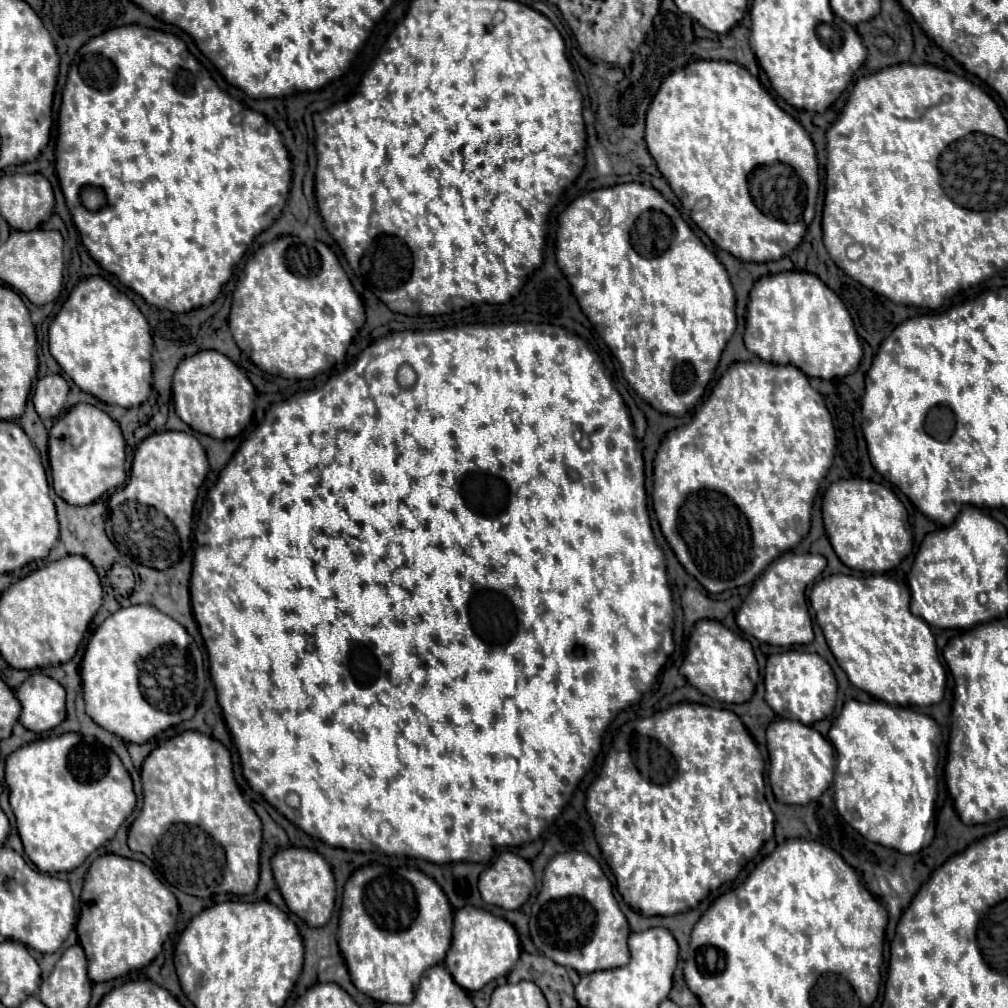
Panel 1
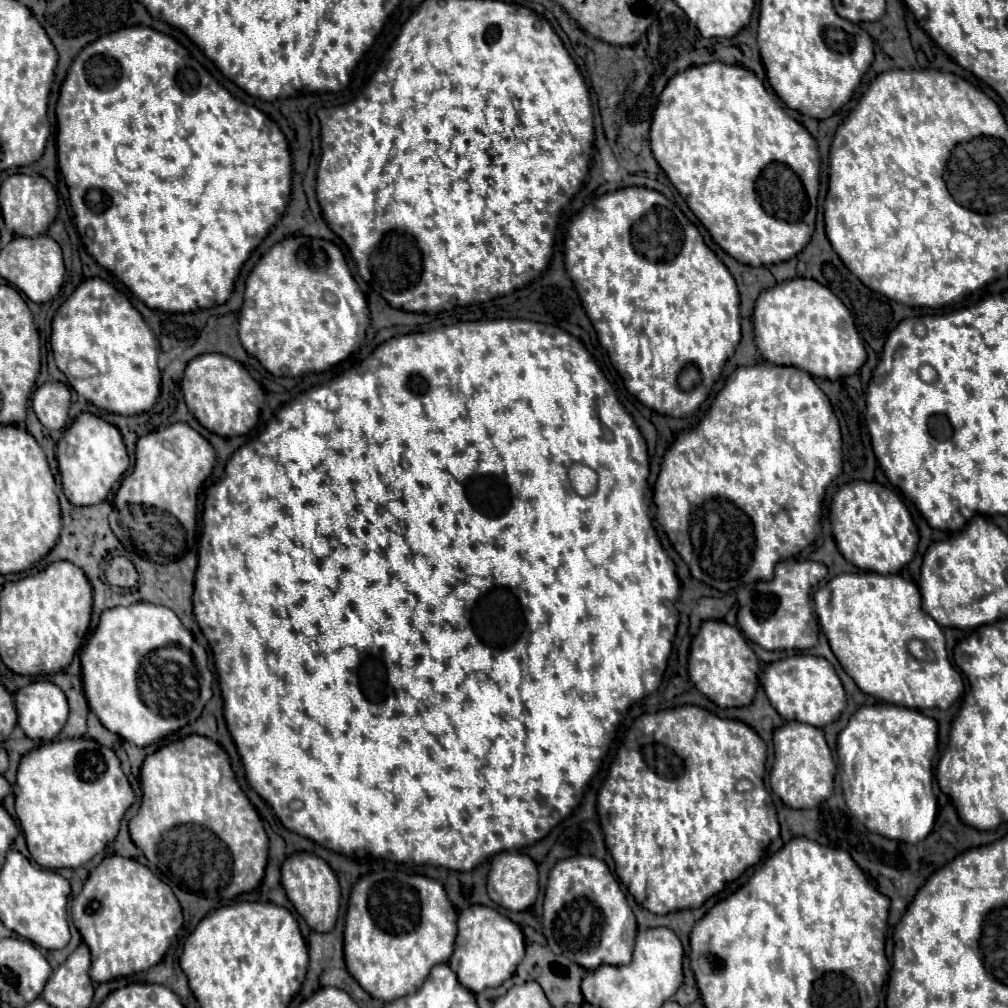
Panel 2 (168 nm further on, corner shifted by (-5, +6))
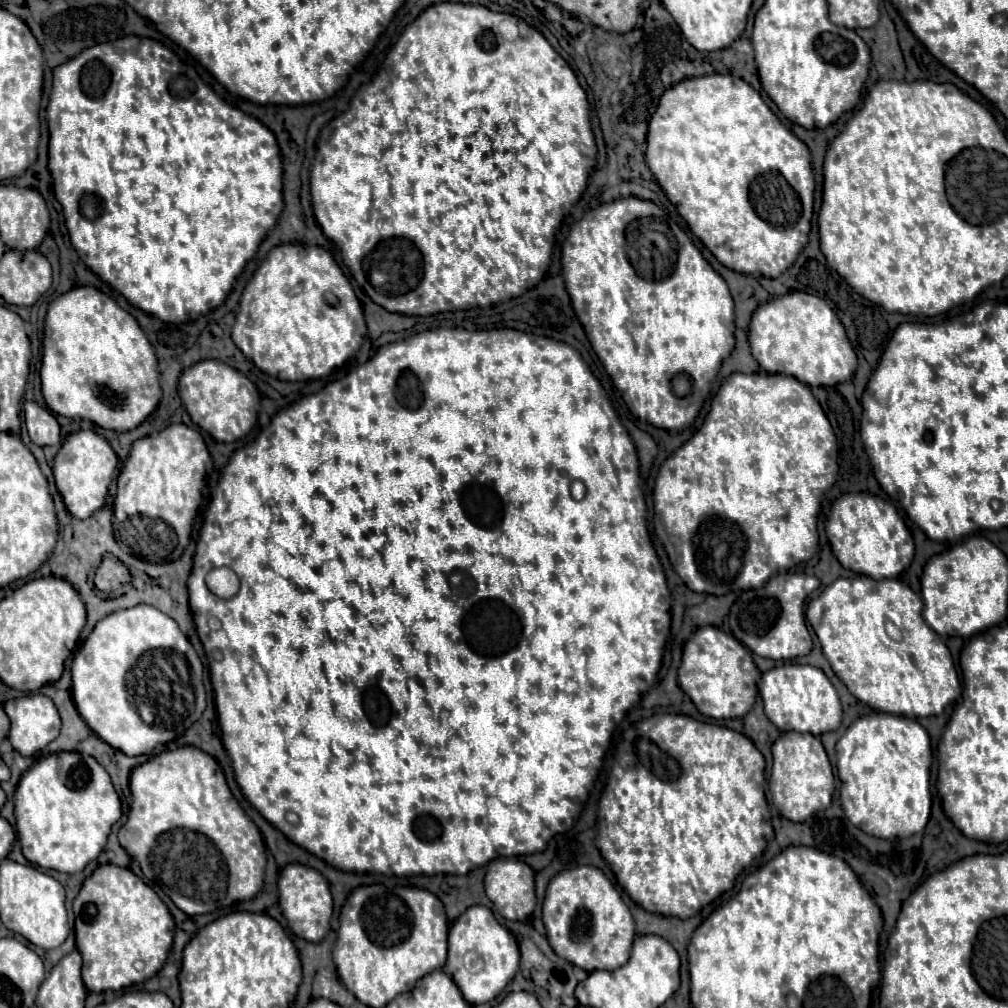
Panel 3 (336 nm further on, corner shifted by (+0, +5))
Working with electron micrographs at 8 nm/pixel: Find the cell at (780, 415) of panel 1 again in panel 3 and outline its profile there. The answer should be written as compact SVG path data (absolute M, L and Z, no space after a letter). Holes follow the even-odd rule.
M735 372L721 384L719 392L715 394L713 402L711 402L711 410L709 410L701 430L689 442L685 442L679 450L675 450L675 454L671 454L663 462L663 466L657 474L655 488L653 488L655 534L659 536L659 540L663 542L665 550L669 554L673 570L679 574L679 578L685 582L685 586L691 588L693 592L723 596L723 594L729 594L735 590L763 588L775 572L779 572L783 568L791 568L799 562L807 562L815 556L815 552L817 552L817 516L819 516L823 494L837 480L837 468L839 468L837 466L837 440L835 440L833 428L831 428L825 412L821 410L819 402L815 400L815 396L811 394L811 390L805 384L801 384L797 378L783 376L783 374L767 374L767 372L739 374L739 372Z

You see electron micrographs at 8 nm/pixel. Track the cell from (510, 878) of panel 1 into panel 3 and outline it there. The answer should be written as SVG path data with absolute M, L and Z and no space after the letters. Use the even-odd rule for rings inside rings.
M497 858L489 862L485 892L507 920L525 922L535 910L533 870L517 858Z

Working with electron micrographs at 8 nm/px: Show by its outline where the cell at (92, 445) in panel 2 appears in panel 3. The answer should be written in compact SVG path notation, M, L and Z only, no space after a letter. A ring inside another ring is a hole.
M79 430L65 440L59 454L55 456L53 474L57 490L63 496L67 510L75 518L89 518L93 512L103 508L117 462L117 454L109 446L109 442L93 430Z

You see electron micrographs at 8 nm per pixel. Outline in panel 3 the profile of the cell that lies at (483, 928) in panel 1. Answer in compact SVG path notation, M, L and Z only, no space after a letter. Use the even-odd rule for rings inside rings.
M485 906L467 908L449 930L449 958L445 972L451 974L469 1004L491 1002L513 980L519 968L519 948L515 936L503 928Z

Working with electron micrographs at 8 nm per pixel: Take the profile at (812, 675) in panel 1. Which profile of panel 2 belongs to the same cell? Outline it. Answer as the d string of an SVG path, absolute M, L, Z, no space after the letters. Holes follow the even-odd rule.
M800 653L800 655L790 655L786 659L778 659L770 663L764 671L762 685L770 703L786 721L802 721L808 725L824 727L836 721L842 709L846 707L846 693L840 677L836 675L828 659L818 655Z

